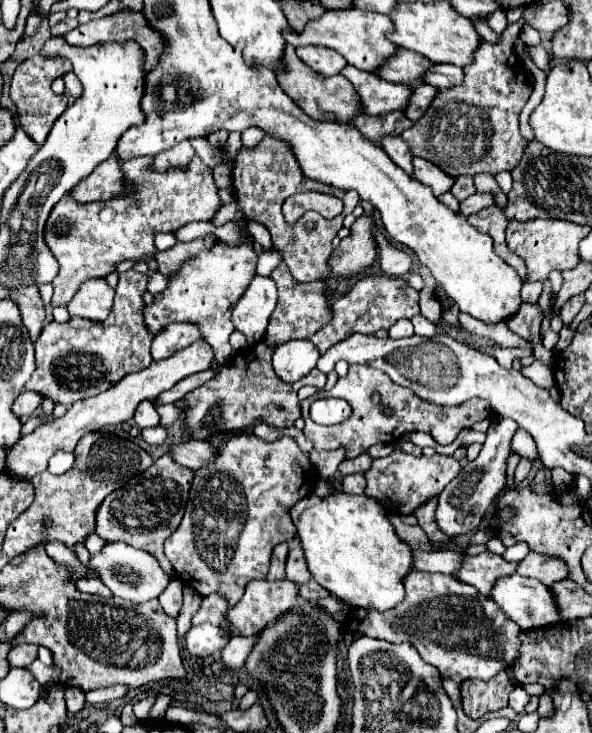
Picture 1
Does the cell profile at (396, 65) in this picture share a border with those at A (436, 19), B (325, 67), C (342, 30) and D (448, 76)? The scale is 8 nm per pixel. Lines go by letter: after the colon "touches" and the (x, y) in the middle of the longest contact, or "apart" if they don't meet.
A: touches (416, 52)
B: apart
C: touches (383, 61)
D: touches (425, 72)

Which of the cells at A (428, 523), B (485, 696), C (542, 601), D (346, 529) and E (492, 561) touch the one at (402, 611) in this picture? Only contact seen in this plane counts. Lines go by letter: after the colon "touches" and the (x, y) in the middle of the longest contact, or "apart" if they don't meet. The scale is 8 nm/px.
A: apart
B: touches (486, 679)
C: touches (515, 623)
D: touches (396, 604)
E: touches (468, 584)

